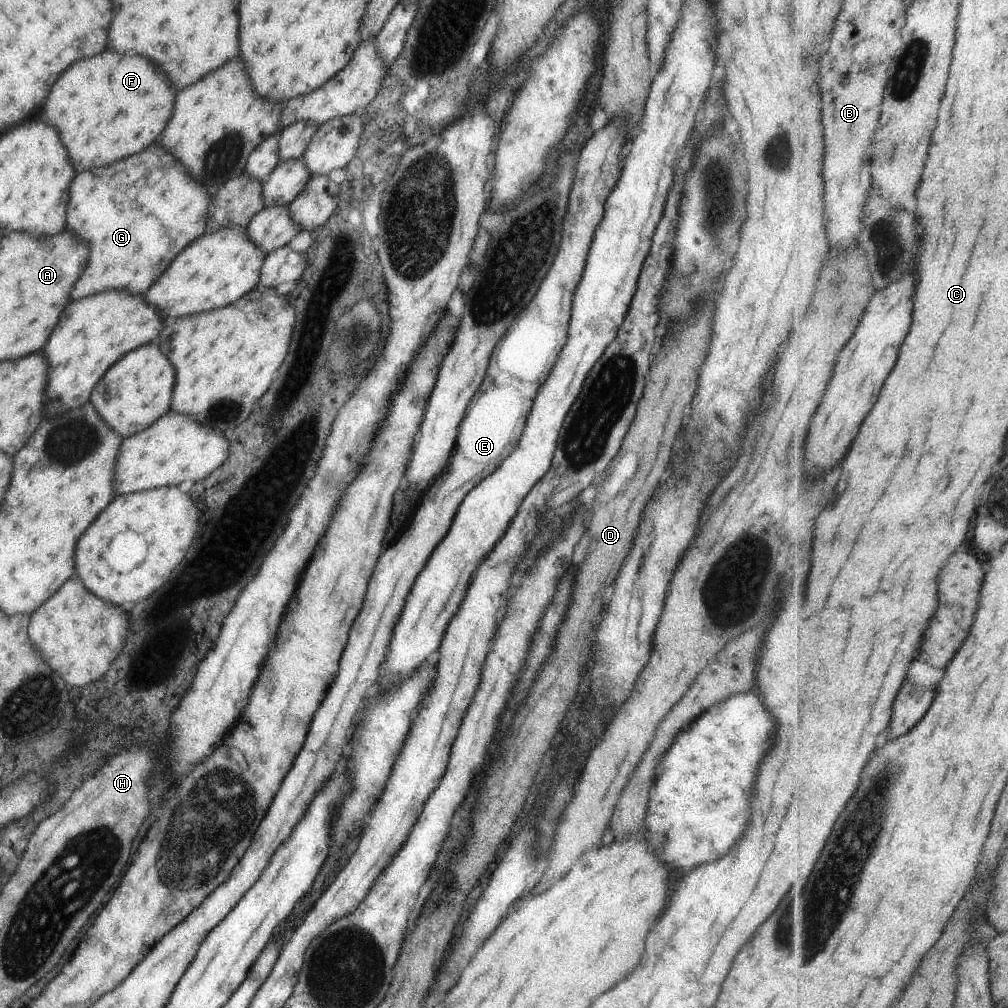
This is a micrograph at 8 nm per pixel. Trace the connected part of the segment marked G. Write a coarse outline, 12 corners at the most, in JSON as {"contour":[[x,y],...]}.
{"contour":[[159,142],[76,174],[73,301],[142,296],[211,196]]}

